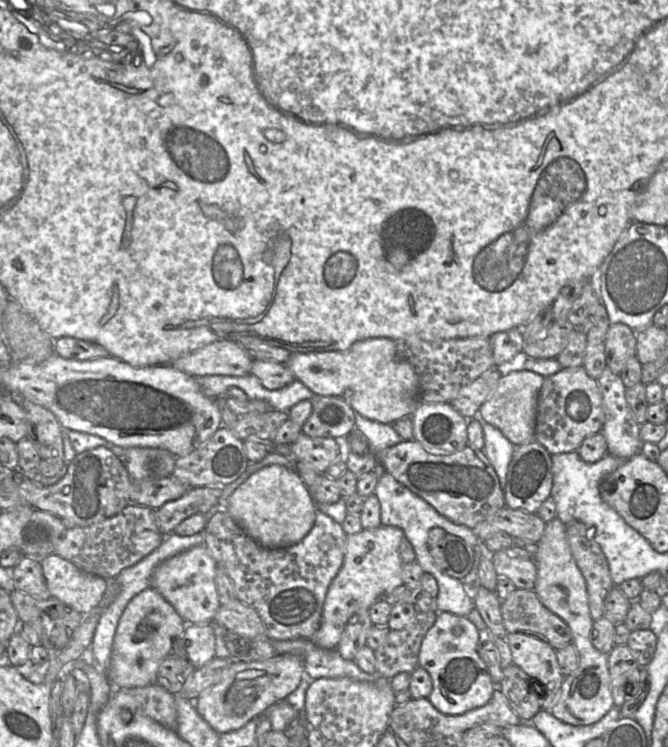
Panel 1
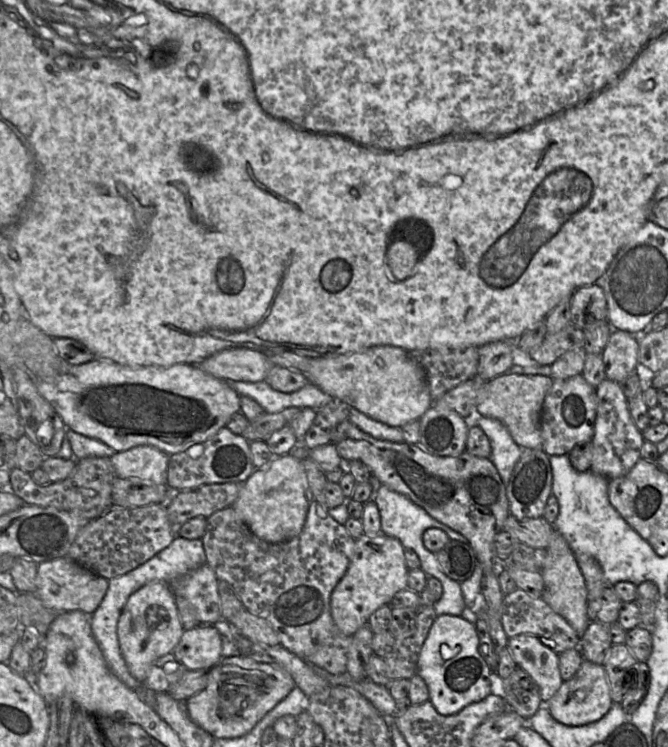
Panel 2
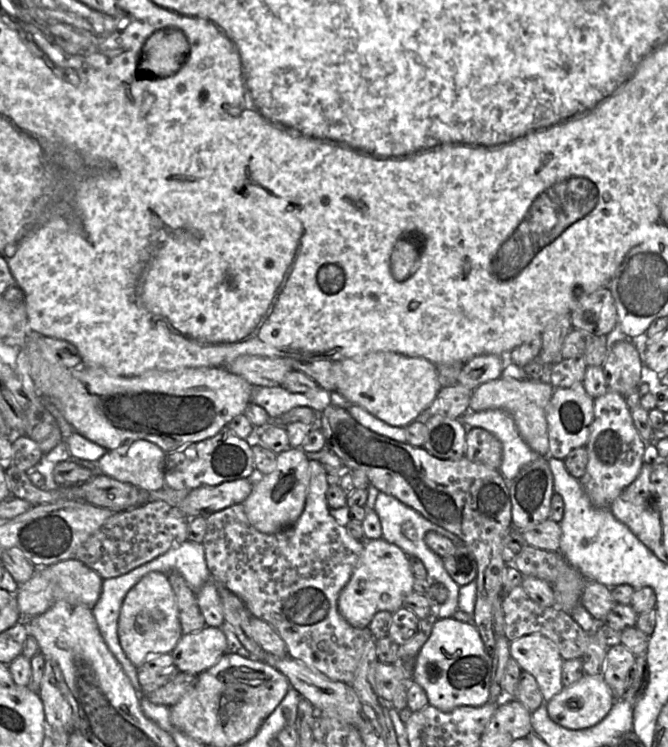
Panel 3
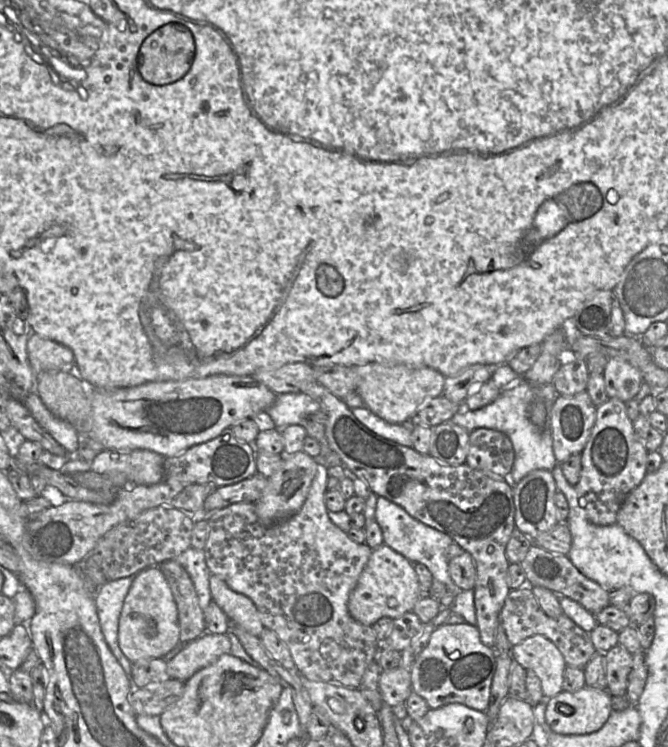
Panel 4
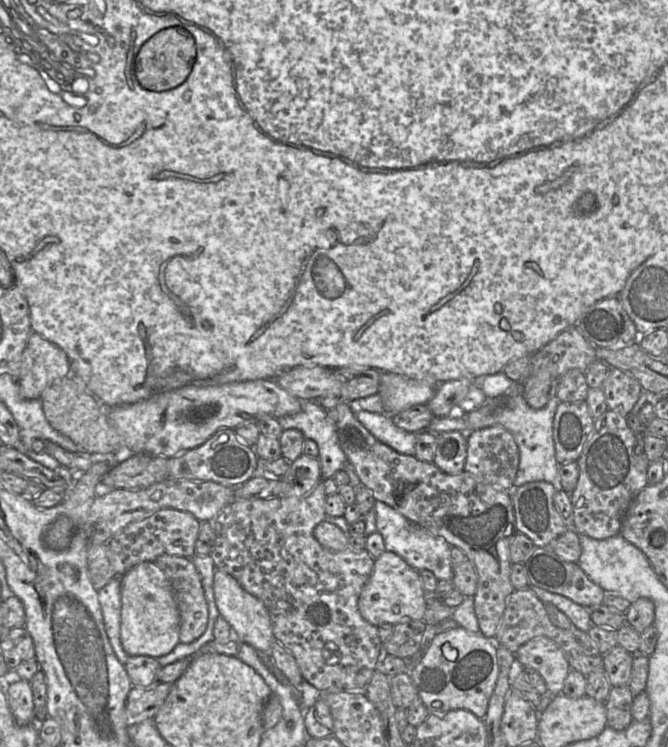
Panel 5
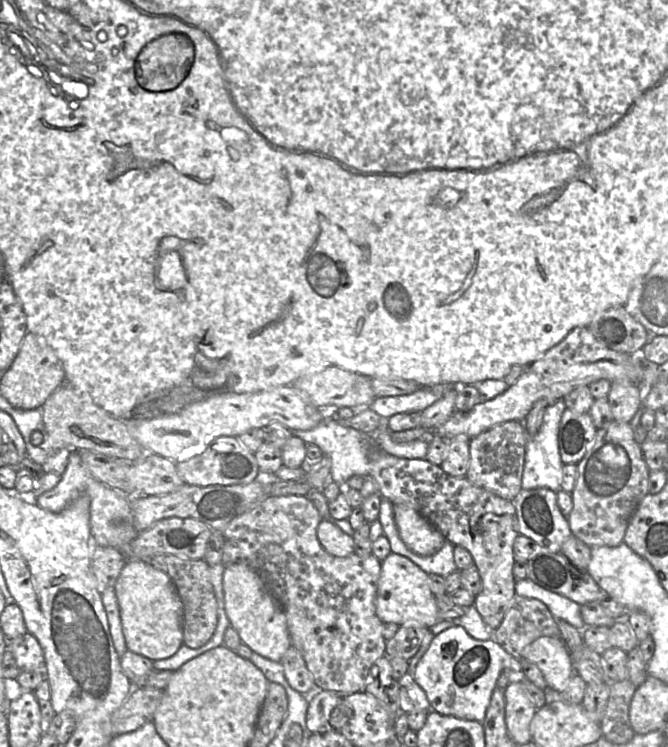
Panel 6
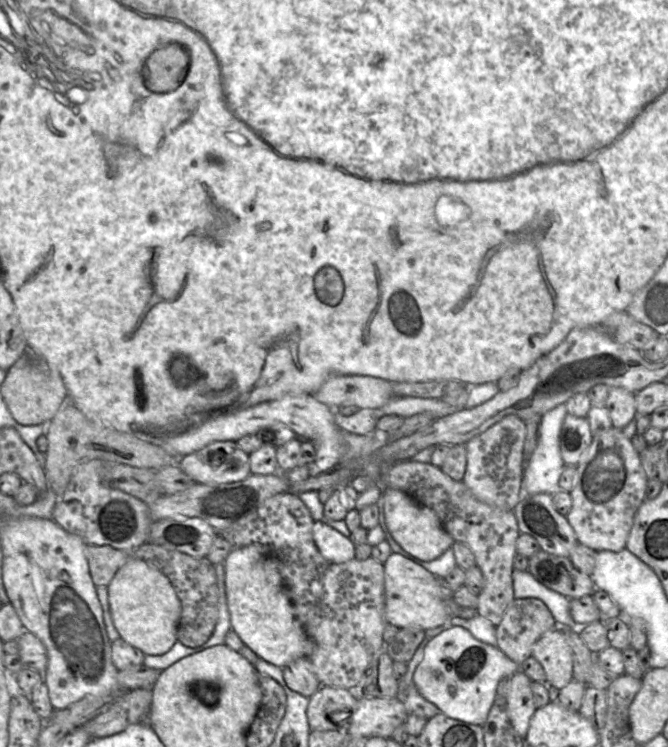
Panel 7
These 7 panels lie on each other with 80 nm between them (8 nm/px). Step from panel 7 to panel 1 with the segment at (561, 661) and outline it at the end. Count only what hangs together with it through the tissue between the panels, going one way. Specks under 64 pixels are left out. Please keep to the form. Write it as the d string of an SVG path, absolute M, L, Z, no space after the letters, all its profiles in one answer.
M521 632L508 633L506 640L513 664L546 687L541 708L550 711L559 697L565 678L558 665L557 650L545 641Z

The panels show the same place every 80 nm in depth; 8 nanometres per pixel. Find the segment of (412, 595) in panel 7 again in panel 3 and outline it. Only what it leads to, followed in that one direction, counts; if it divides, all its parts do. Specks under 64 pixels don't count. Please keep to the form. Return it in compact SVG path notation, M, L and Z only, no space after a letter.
M363 539L363 551L349 581L338 596L340 615L356 628L368 627L379 611L396 612L405 597L414 591L415 575L408 556L397 545L379 539Z

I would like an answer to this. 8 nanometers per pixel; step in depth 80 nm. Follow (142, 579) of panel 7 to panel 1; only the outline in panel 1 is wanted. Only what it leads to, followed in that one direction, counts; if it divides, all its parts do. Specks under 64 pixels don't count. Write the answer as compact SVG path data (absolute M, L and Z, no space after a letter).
M153 587L134 596L125 607L114 635L108 680L113 691L155 683L161 662L173 652L173 642L187 623Z

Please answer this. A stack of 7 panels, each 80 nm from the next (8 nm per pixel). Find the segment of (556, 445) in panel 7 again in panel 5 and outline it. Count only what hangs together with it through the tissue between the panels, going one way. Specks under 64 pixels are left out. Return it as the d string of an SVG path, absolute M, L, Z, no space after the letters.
M516 383L511 387L510 393L498 402L499 405L493 413L484 417L483 426L499 425L512 434L519 450L519 466L514 488L536 481L558 485L561 465L556 460L553 423L556 409L561 403L560 399L554 396L543 408L533 409L523 396L522 384Z

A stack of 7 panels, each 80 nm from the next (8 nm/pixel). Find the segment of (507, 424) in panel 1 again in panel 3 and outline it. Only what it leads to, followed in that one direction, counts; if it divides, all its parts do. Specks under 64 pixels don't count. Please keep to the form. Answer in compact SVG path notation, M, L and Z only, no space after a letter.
M500 376L480 384L472 392L470 411L502 409L511 414L517 430L525 443L543 457L549 457L548 425L546 419L547 405L553 394L554 387L548 382L534 380L517 380Z

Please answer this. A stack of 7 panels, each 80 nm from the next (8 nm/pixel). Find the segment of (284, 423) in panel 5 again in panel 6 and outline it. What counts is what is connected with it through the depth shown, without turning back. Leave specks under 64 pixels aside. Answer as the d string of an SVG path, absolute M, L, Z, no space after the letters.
M320 408L324 412L322 421L310 430L290 430L291 435L300 438L305 443L313 443L320 448L323 454L331 459L330 478L338 485L345 484L351 476L371 477L369 465L369 446L372 445L371 438L367 433L361 432L354 428L340 425L327 415L327 411Z

